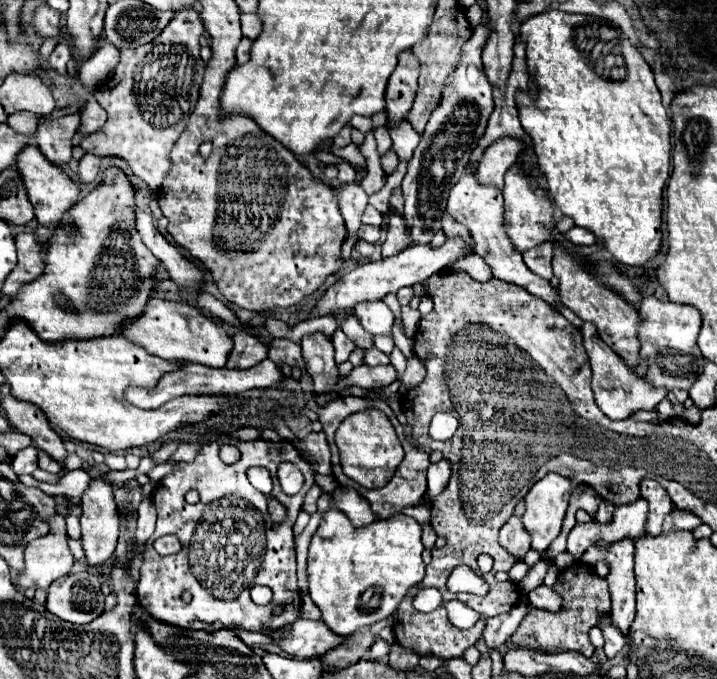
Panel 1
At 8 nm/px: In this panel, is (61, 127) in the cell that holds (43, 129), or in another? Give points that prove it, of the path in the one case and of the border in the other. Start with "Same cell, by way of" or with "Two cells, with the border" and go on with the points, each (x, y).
Same cell, by way of (52, 130)

